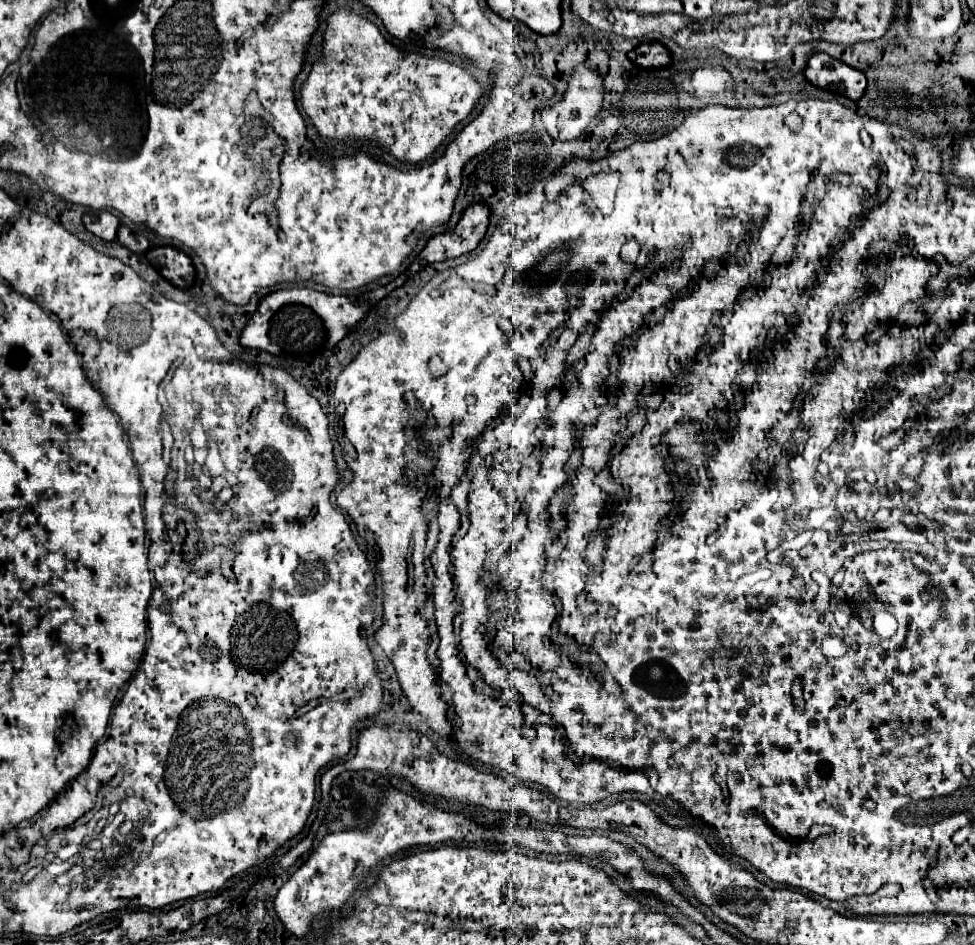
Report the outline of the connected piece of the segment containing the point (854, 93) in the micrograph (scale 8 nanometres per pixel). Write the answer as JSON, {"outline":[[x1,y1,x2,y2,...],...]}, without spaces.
{"outline":[[813,54,805,68,805,80,815,88,837,92,859,100,865,92,867,80,861,70,855,70,839,60,833,60,827,54]]}

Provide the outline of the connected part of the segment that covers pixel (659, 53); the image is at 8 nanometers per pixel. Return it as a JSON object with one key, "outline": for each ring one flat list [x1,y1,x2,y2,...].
{"outline":[[659,42,641,44,641,46,633,48,629,52,629,58,631,58,633,64,637,64,641,68,665,68,673,62,669,50]]}

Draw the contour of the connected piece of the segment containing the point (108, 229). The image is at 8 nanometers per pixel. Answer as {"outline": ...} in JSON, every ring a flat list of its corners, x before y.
{"outline":[[87,212,83,216,83,224,89,232,93,232,95,236,113,242,117,238,117,230,119,230,119,218,111,212]]}

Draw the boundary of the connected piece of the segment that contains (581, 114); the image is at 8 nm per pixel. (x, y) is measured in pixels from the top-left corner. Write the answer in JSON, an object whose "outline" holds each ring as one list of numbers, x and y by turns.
{"outline":[[577,66,575,74,569,80,569,90,567,90,565,98,561,102,553,104,553,106,547,106,541,112,546,131,551,138,559,141,571,141,579,138,581,132,587,128,589,120,601,110,601,102,603,102,603,82,601,82,601,76,597,76,587,66]]}

